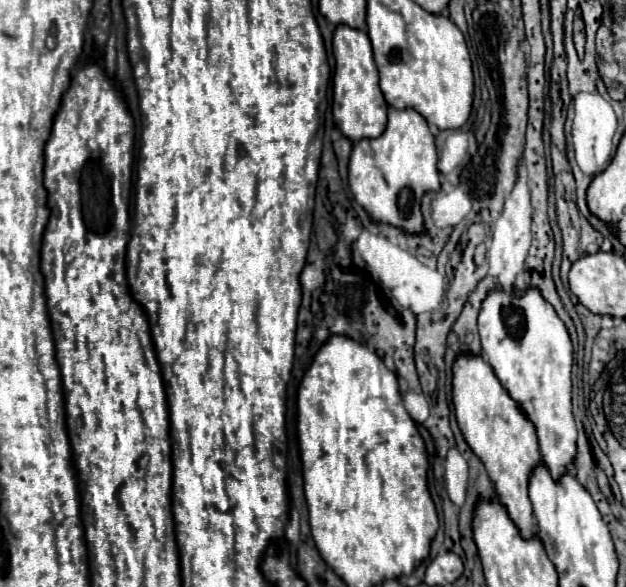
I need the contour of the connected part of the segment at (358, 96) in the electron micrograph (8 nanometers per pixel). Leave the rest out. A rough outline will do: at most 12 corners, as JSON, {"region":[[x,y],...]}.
{"region":[[365,31],[333,37],[333,117],[353,143],[379,137],[387,103]]}

